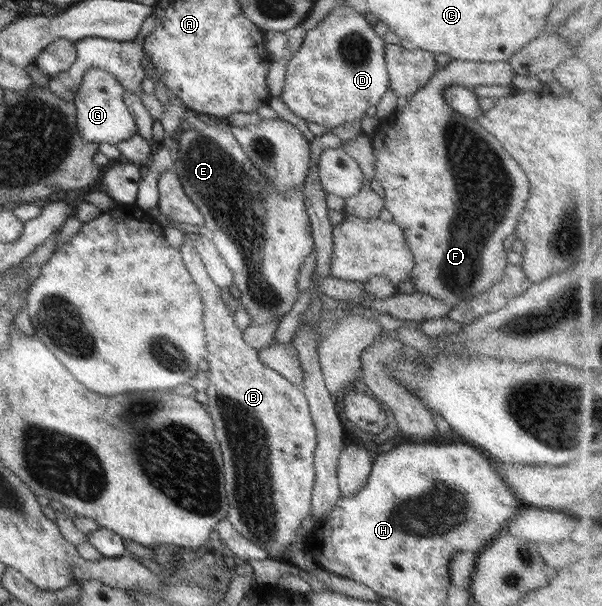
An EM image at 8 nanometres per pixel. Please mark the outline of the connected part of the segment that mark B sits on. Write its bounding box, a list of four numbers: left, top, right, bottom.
[180,241,318,562]

